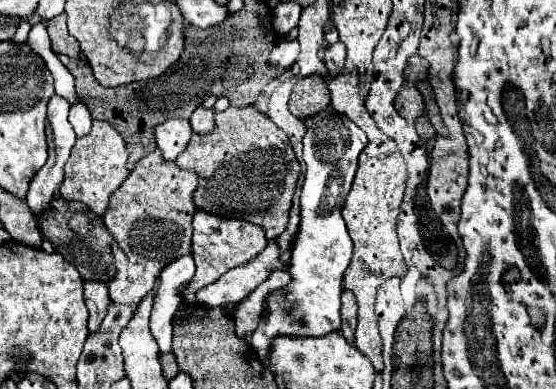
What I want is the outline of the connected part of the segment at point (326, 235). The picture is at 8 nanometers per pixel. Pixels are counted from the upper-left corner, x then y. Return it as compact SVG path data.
M332 108L318 112L316 118L312 118L312 124L306 124L306 128L308 130L302 140L304 162L306 162L306 178L304 178L304 188L300 196L302 222L294 240L292 260L288 266L292 282L288 284L286 270L276 270L268 276L268 280L262 286L258 286L262 296L268 294L266 314L262 316L262 322L252 334L252 348L256 350L262 362L268 360L268 354L272 352L272 342L276 336L294 336L294 338L314 336L316 338L316 336L336 332L342 326L342 336L346 338L348 344L354 344L354 332L356 332L356 322L358 322L356 298L350 290L342 292L344 270L348 268L350 258L352 258L352 240L348 236L348 230L340 212L358 168L358 156L366 148L368 138L356 124L352 124L346 116L334 112Z

